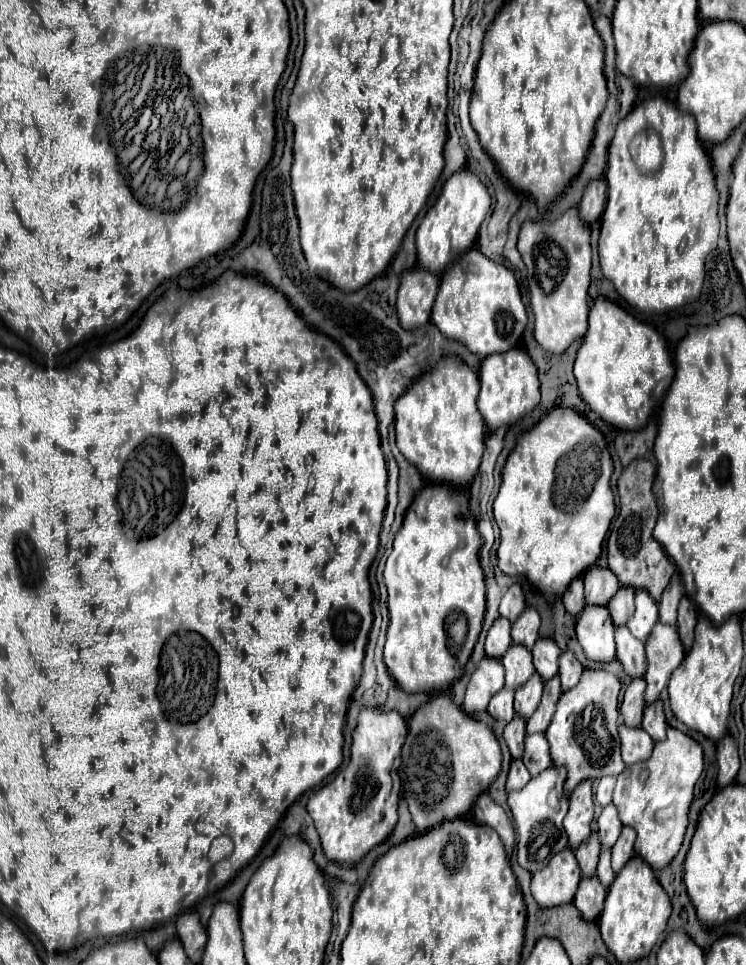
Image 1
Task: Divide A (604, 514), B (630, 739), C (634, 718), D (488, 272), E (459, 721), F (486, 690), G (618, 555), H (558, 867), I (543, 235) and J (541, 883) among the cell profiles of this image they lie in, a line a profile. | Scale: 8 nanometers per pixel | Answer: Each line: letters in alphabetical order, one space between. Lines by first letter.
A
B
C
D
E
F
G
H J
I

